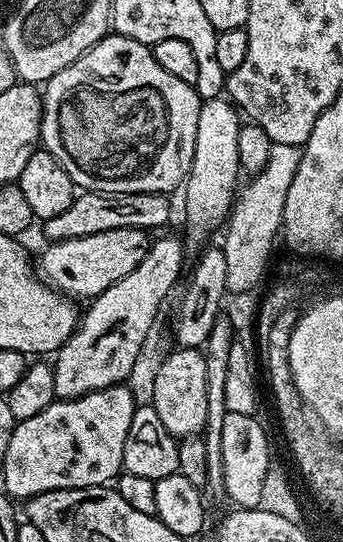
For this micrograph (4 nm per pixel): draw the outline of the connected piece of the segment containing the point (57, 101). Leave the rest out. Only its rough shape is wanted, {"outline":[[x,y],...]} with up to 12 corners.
{"outline":[[109,34],[42,88],[77,189],[172,194],[201,98]]}

